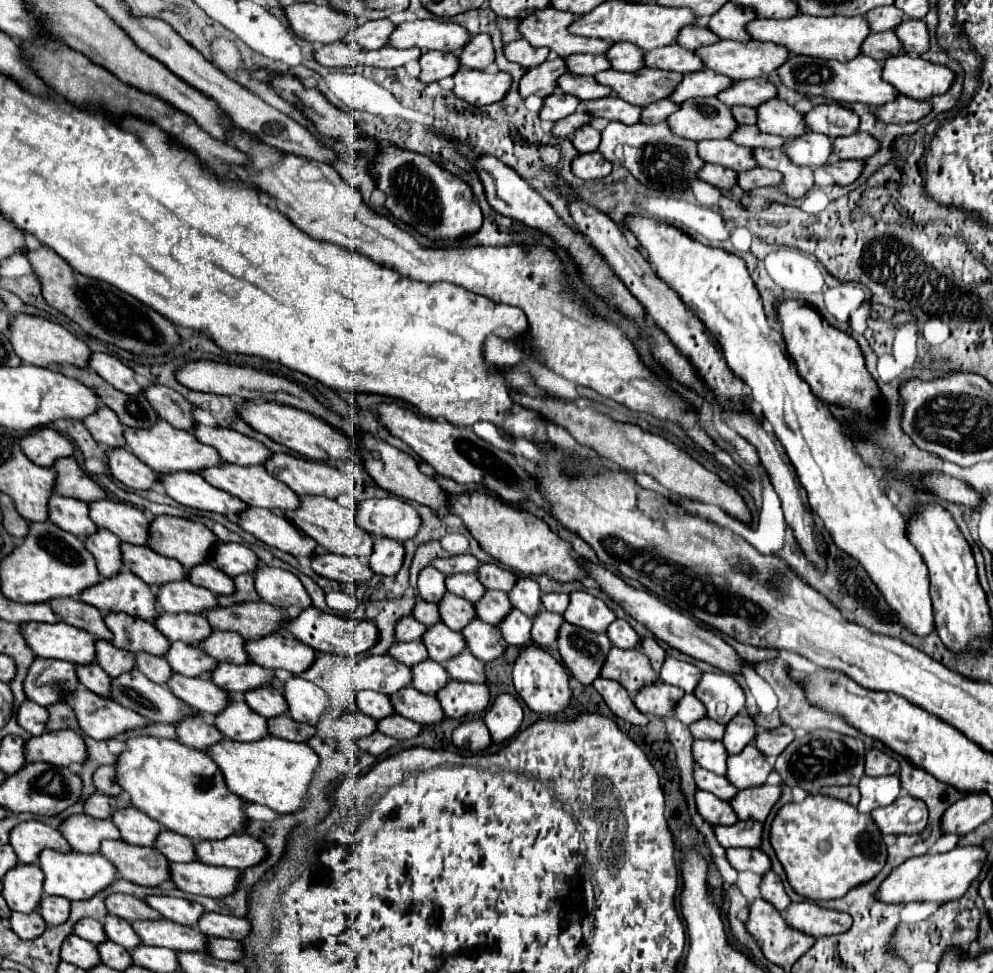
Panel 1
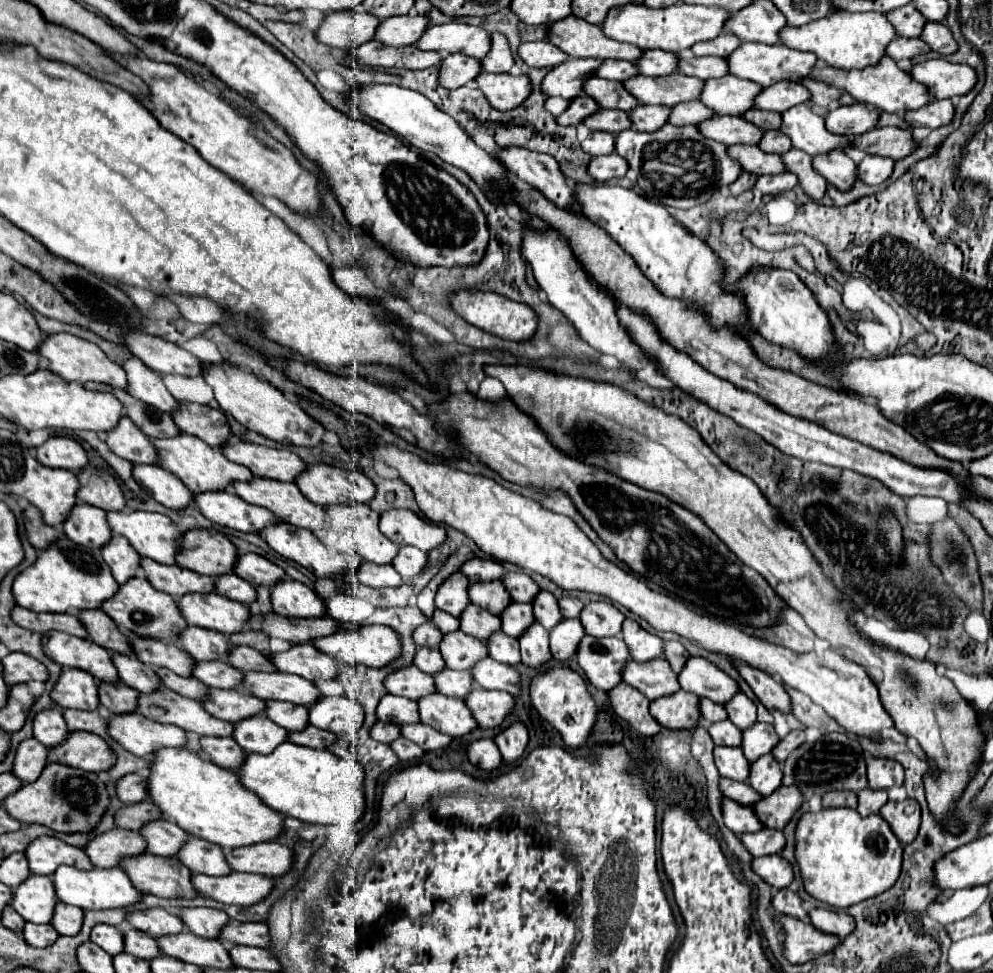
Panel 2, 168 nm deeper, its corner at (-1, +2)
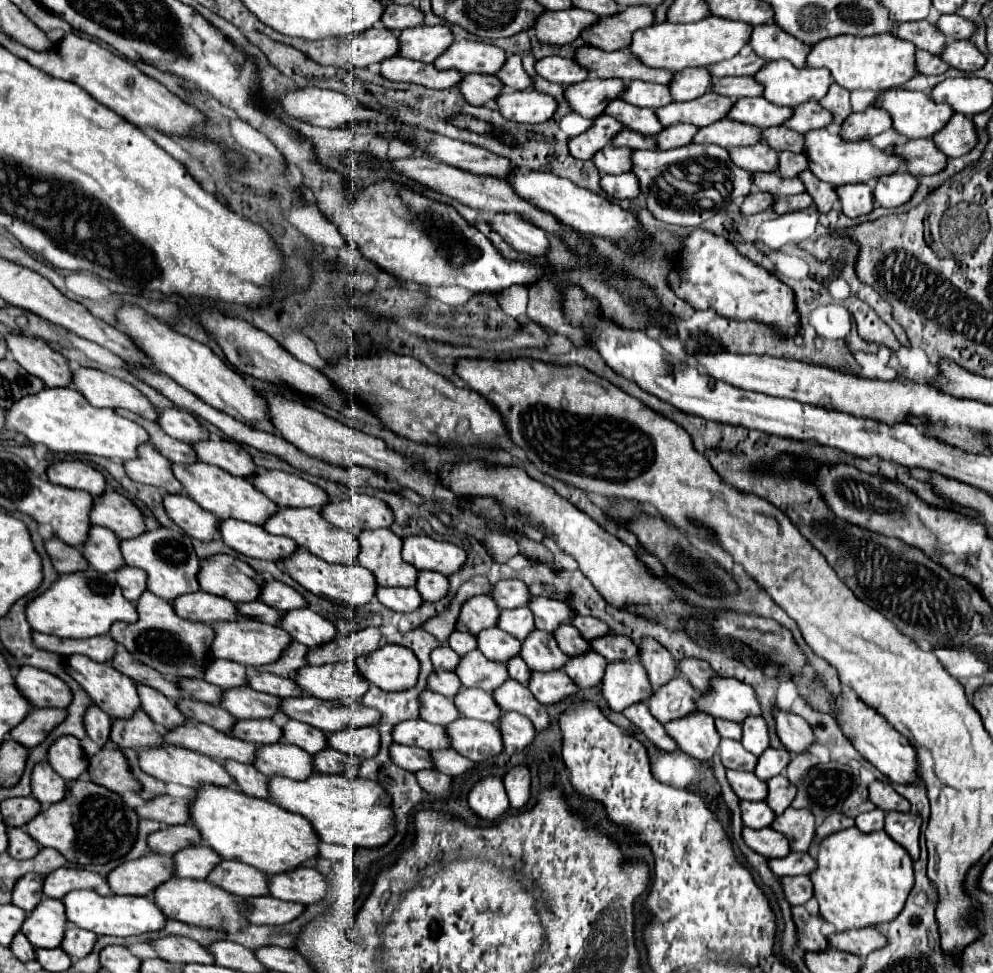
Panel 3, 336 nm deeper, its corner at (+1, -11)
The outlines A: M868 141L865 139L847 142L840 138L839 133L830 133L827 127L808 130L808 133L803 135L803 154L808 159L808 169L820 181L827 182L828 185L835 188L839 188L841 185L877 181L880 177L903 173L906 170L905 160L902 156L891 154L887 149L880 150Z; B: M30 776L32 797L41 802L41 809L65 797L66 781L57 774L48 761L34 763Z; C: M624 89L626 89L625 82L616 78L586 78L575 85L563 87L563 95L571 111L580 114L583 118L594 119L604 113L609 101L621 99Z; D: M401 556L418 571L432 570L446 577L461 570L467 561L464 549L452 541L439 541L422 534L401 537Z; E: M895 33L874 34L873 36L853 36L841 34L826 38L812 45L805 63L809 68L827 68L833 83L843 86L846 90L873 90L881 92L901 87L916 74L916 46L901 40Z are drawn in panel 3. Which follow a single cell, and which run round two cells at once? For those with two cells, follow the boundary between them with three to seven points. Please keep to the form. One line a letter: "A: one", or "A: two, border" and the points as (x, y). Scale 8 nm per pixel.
A: one
B: one
C: one
D: one
E: one

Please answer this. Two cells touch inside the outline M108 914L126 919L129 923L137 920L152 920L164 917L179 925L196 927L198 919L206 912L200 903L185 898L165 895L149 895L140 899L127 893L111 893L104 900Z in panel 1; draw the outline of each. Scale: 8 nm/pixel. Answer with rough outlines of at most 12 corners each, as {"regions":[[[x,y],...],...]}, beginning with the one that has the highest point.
{"regions":[[[111,893],[108,914],[129,923],[163,917],[143,899]],[[149,895],[143,902],[164,919],[196,927],[206,912],[200,903]]]}

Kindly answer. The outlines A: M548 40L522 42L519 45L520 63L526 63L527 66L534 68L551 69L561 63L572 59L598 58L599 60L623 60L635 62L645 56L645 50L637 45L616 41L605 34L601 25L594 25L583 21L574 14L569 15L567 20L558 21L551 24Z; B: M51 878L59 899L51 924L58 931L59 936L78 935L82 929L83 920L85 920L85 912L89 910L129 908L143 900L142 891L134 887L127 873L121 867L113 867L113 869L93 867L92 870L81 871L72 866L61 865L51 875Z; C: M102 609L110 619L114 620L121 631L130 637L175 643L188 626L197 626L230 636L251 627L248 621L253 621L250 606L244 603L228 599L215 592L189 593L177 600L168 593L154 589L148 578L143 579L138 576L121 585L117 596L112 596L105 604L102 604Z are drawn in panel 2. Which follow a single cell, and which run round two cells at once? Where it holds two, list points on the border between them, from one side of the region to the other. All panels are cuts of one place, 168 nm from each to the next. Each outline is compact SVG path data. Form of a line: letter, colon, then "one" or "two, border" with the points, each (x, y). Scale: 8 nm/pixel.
A: two, border (548, 40), (559, 48), (569, 57)
B: two, border (59, 902), (72, 904), (84, 912)
C: two, border (177, 600), (178, 608), (189, 625)

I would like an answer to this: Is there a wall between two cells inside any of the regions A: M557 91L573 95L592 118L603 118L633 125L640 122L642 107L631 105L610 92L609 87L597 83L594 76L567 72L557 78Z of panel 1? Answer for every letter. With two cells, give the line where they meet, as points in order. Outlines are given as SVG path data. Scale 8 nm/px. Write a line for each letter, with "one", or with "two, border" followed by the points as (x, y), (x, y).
A: two, border (612, 94), (596, 98), (580, 101)

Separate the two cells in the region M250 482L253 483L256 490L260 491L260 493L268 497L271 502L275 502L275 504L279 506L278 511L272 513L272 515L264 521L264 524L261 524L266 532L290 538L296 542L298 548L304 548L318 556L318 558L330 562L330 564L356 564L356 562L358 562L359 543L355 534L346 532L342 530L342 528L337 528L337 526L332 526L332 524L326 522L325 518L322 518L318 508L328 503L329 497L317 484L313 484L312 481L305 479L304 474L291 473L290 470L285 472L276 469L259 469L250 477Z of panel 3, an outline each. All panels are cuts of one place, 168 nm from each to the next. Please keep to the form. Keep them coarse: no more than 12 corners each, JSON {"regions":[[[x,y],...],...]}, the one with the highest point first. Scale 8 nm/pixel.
{"regions":[[[259,469],[250,482],[279,507],[319,508],[317,484],[290,470]],[[279,507],[261,525],[330,564],[356,564],[355,534],[317,507]]]}

